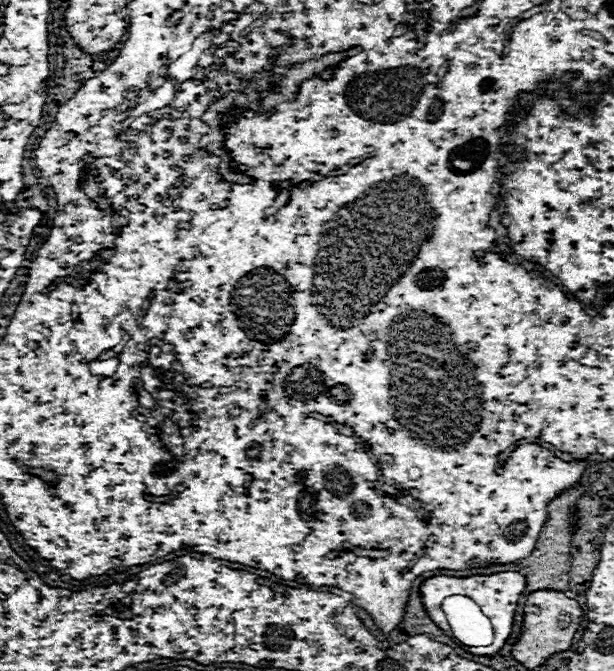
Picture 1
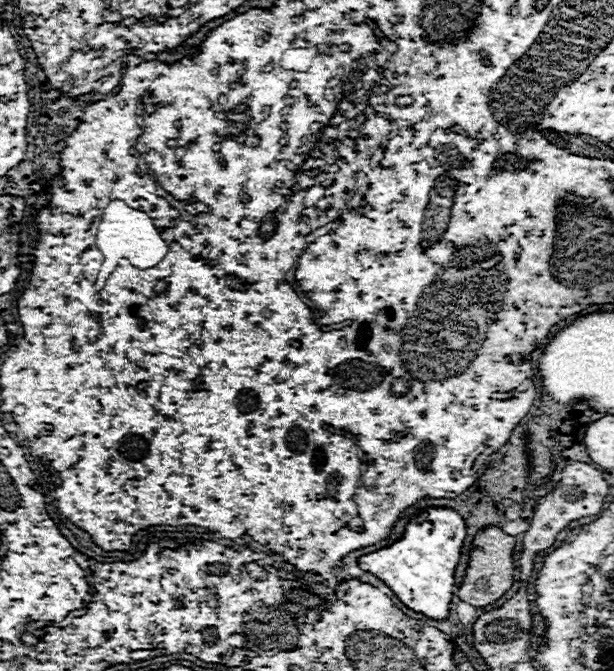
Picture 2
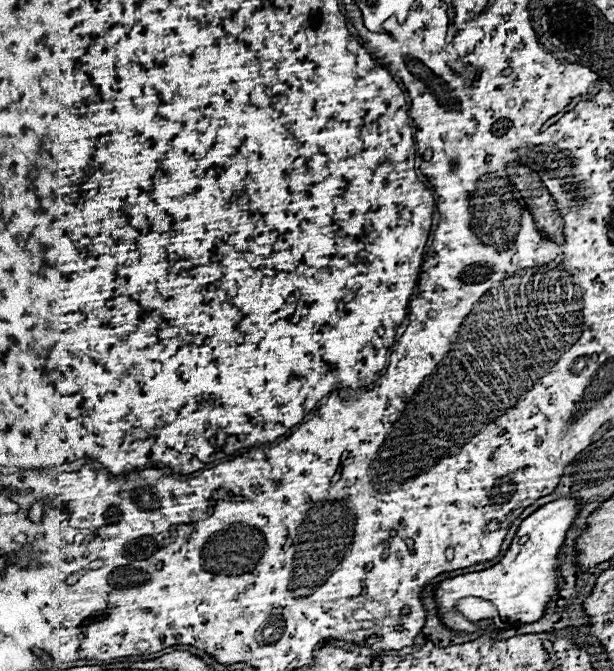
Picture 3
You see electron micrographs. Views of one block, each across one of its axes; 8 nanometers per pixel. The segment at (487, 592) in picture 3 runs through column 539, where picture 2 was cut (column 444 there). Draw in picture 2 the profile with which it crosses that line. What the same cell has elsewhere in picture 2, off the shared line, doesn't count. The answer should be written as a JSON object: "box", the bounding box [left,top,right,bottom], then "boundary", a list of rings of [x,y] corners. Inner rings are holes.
{"box":[358,508,466,620],"boundary":[[[432,508],[424,522],[410,520],[402,540],[394,542],[394,552],[382,548],[358,560],[364,572],[380,578],[392,592],[412,610],[432,618],[446,620],[450,616],[452,604],[452,586],[456,566],[462,556],[462,542],[466,540],[466,522],[464,518],[448,508]]]}

